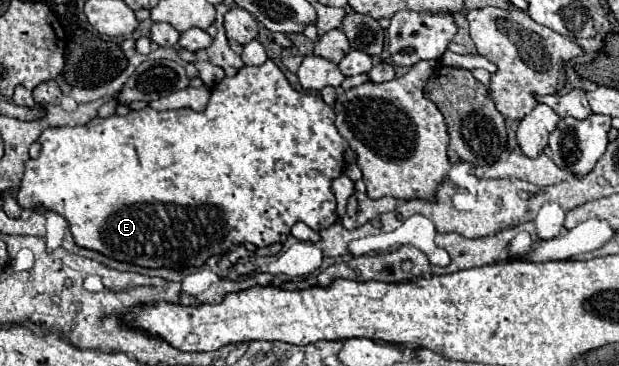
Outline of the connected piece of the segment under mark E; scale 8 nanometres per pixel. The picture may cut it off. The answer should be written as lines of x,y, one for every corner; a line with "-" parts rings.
267,59
259,67
241,67
235,77
221,79
211,89
211,99
205,107
205,111
193,111
193,109
175,109
175,111
155,111
151,107
145,107
141,111
129,111
123,117
111,115
107,119
95,117
87,125
77,127
49,127
43,129
39,135
41,143
41,155
33,161
27,161
25,173
21,179
21,185
17,189
17,203
23,209
47,209
53,213
59,213
67,219
71,235
79,247
93,249
101,255
107,255
115,261
149,267
149,269
161,269
169,267
175,271
191,269
191,267
203,267
205,261
213,255
227,253
233,245
241,243
253,243
257,247
267,247
273,243
285,243
289,237
291,227
297,221
303,221
315,231
327,229
337,221
335,215
335,195
331,191
331,181
341,175
343,171
343,151
349,147
347,141
337,133
335,129
335,113
333,109
317,95
303,93
291,87
283,71

